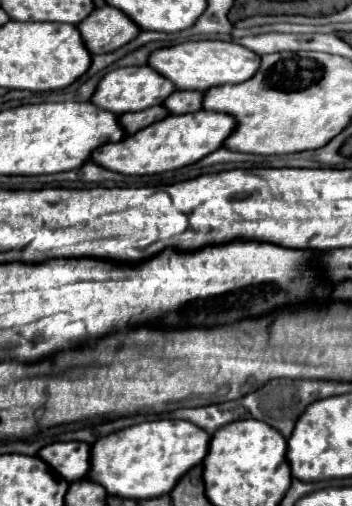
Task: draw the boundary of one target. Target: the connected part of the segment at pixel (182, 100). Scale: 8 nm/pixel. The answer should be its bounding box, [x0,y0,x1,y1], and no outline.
[164,90,202,114]

